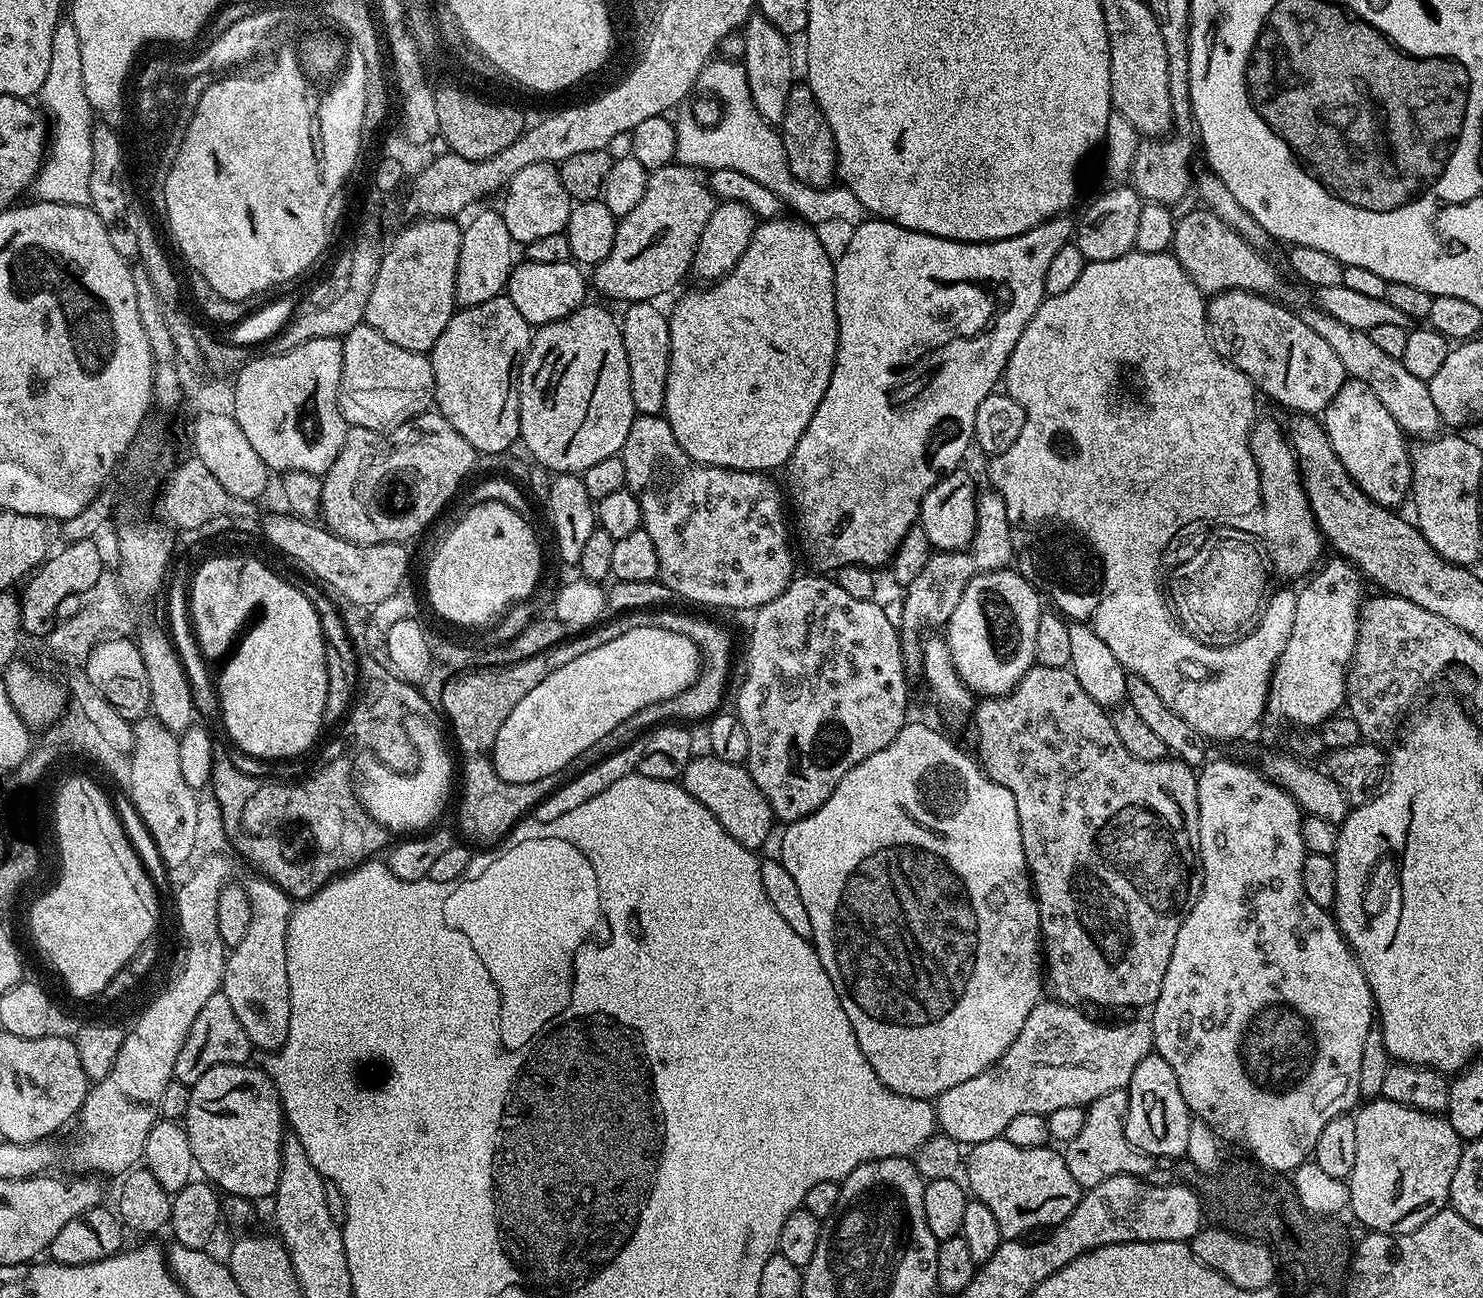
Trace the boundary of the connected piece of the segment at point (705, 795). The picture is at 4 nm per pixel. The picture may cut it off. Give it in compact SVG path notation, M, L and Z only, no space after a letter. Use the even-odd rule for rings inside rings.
M696 754L686 766L682 783L690 798L698 798L698 802L702 802L702 806L706 806L706 810L718 818L730 838L753 850L760 850L767 842L774 825L772 807L762 790L758 790L758 782L754 782L744 764L722 762L722 758L711 754Z

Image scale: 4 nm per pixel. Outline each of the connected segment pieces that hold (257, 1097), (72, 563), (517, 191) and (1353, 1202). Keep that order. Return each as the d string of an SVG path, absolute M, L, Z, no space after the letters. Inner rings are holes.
M223 1064L222 1066L214 1066L210 1070L206 1070L206 1074L202 1074L202 1078L198 1078L198 1082L191 1085L188 1096L188 1109L184 1112L182 1123L186 1134L190 1138L190 1150L196 1159L196 1167L202 1173L203 1179L207 1183L215 1186L221 1193L228 1196L241 1196L242 1199L249 1202L257 1202L256 1200L267 1201L269 1198L275 1197L276 1187L278 1186L278 1174L282 1168L282 1142L286 1135L286 1121L284 1118L284 1108L280 1105L280 1095L274 1086L274 1082L267 1074L267 1071L252 1068L248 1064Z
M95 539L73 540L65 543L60 553L49 555L48 559L27 577L23 585L24 592L20 598L20 626L25 633L43 637L49 631L48 619L67 602L71 596L83 597L85 592L98 582L100 573L105 571L106 564L100 557L100 548ZM28 584L28 585L27 585Z
M534 162L518 170L514 178L503 189L504 205L498 208L499 214L506 222L506 230L510 230L510 238L517 245L527 246L538 238L547 238L550 234L558 234L568 227L568 219L574 203L566 194L566 186L562 186L560 169L555 164Z
M1383 1098L1369 1100L1363 1106L1364 1109L1361 1107L1355 1113L1357 1158L1354 1158L1354 1170L1346 1181L1350 1212L1365 1224L1365 1229L1374 1232L1401 1236L1418 1230L1422 1222L1449 1207L1450 1182L1454 1178L1454 1170L1458 1170L1464 1144L1454 1126L1450 1126L1443 1115L1414 1110Z

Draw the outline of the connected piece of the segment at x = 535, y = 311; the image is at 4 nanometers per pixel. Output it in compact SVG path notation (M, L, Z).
M525 259L524 264L517 263L513 267L512 273L508 276L508 287L506 295L510 298L510 302L514 302L514 307L518 309L518 314L522 314L522 318L526 318L529 326L539 326L549 324L555 320L561 320L569 316L576 308L585 303L584 284L586 288L586 276L584 276L579 267L572 262L534 262Z

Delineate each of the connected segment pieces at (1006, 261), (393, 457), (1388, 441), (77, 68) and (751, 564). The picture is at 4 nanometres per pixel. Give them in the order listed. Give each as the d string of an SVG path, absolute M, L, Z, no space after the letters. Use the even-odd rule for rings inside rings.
M1068 214L1053 216L1050 220L1043 220L1038 226L1034 226L1030 230L1026 230L1017 236L1011 236L1005 240L990 240L987 242L965 242L962 240L944 240L940 236L931 236L925 232L911 232L909 228L903 228L890 220L881 220L879 218L869 218L863 224L859 224L856 228L851 229L847 233L848 245L844 248L844 253L838 256L835 261L836 266L836 321L838 322L838 342L836 343L836 361L834 362L834 370L830 378L830 386L826 386L826 394L822 394L822 402L818 402L818 410L814 410L814 418L810 418L810 426L806 426L806 430L802 434L802 438L798 442L798 446L794 446L794 454L788 460L786 465L786 473L792 479L792 485L786 488L786 496L790 501L790 508L796 511L796 520L794 516L794 532L800 535L800 540L804 543L804 548L821 564L824 568L835 570L846 566L847 564L862 564L866 568L873 570L879 569L879 564L887 565L889 561L897 553L897 548L902 542L905 534L917 523L920 514L920 500L931 490L933 486L947 476L949 472L957 471L961 467L960 459L971 449L974 444L976 431L974 430L974 422L978 414L978 406L982 406L982 398L992 395L997 391L998 385L1001 383L1004 368L1008 365L1010 354L1014 350L1014 346L1018 342L1018 338L1022 338L1022 330L1026 330L1026 326L1030 322L1030 318L1034 318L1034 314L1038 310L1040 303L1046 299L1044 294L1044 279L1046 278L1046 270L1050 267L1050 258L1054 258L1054 254L1058 254L1058 250L1062 250L1062 246L1066 246L1074 236L1074 220Z
M436 410L423 412L421 416L382 432L349 427L342 450L338 450L338 458L334 458L322 476L320 516L323 527L355 544L409 542L443 510L444 503L455 494L460 479L475 466L476 459L476 449Z
M1348 378L1334 394L1334 398L1322 413L1322 423L1334 446L1334 454L1350 474L1350 478L1364 493L1383 508L1405 503L1412 487L1412 458L1406 434L1390 418L1386 406L1378 402L1378 394L1366 386L1366 382Z
M62 18L58 26L54 26L50 71L46 73L46 82L42 82L38 100L41 100L39 103L43 111L50 117L50 143L34 181L35 199L87 205L90 198L90 170L94 166L94 113L86 98L86 86L82 86L82 50L78 47L78 30L70 18Z
M637 415L636 421L630 426L630 434L626 434L624 443L624 465L626 466L626 487L638 498L638 506L642 510L642 526L650 539L654 541L654 548L658 550L658 579L669 588L677 597L684 600L693 600L696 604L709 604L712 608L749 608L755 610L761 608L766 602L778 598L782 590L794 578L792 572L792 548L788 545L788 532L790 536L790 520L784 517L786 512L786 500L779 488L771 479L771 475L763 472L739 472L729 468L715 468L699 464L682 446L678 446L678 438L674 438L674 430L670 430L667 420L663 415Z

